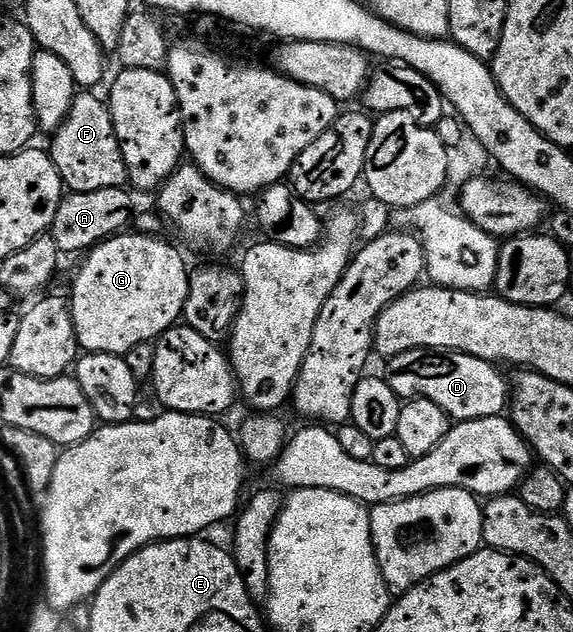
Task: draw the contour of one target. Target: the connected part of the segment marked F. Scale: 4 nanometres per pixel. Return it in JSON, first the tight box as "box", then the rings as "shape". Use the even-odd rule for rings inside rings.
{"box":[49,92,127,193],"shape":[[[79,92],[62,125],[49,138],[52,163],[62,176],[63,186],[72,193],[121,189],[127,184],[124,155],[120,151],[109,104],[94,93],[97,92]]]}

